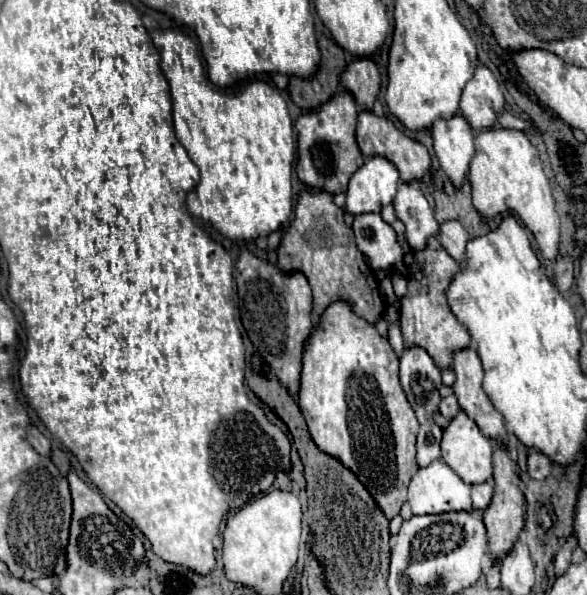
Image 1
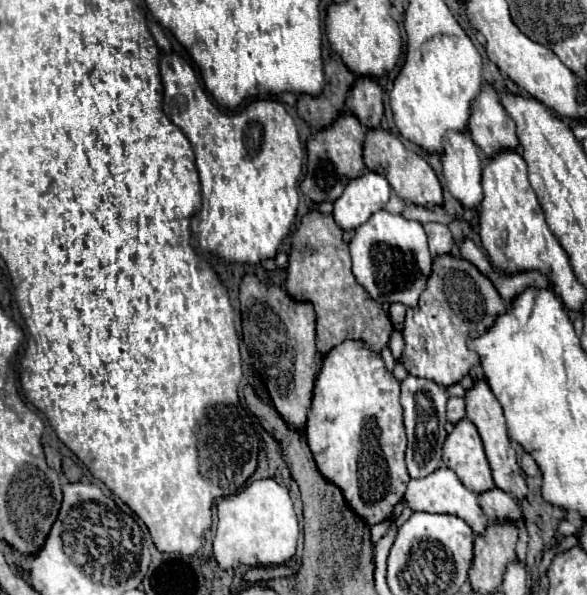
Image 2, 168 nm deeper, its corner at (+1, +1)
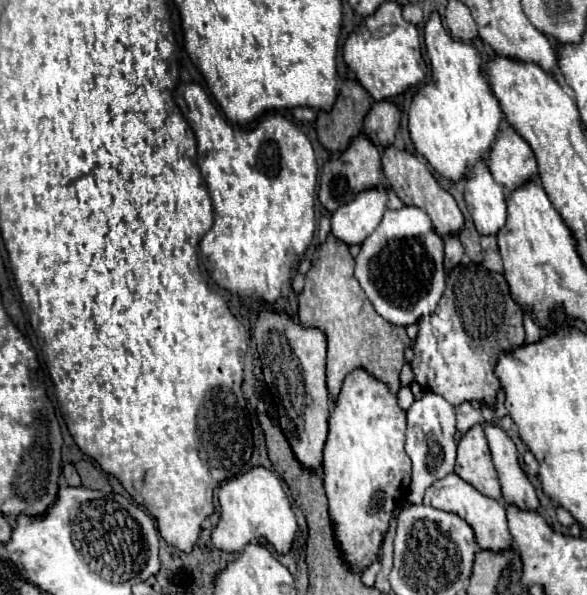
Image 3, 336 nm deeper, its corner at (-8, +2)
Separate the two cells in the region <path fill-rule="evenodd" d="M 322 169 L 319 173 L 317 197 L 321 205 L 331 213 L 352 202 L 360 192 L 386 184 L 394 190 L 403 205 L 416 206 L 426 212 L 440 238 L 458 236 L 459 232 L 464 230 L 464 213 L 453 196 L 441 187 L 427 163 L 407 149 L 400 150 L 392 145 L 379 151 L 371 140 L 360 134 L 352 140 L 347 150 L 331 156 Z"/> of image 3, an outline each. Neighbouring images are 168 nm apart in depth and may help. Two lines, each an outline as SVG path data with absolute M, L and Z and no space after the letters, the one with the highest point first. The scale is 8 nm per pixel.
M364 134L356 136L349 148L341 154L331 156L322 169L319 173L317 197L321 205L331 213L335 213L340 206L352 202L360 192L385 184L381 151Z
M389 146L381 151L382 175L385 184L394 190L403 205L416 206L427 213L437 235L444 239L446 236L458 236L464 230L465 217L453 196L447 192L435 177L433 170L421 158L416 157L407 149L400 150Z

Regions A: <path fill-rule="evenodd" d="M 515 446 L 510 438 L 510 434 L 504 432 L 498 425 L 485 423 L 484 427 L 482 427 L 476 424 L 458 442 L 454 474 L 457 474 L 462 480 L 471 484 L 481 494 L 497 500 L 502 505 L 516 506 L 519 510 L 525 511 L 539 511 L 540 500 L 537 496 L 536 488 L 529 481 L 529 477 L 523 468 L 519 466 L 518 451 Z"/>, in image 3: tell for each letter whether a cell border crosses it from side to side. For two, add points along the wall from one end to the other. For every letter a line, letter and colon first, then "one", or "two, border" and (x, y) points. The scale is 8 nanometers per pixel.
A: two, border (484, 427), (484, 436), (490, 451), (504, 504)

